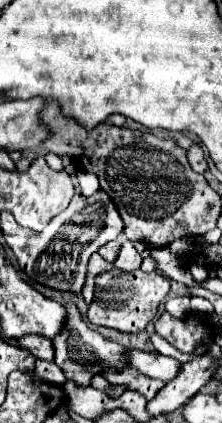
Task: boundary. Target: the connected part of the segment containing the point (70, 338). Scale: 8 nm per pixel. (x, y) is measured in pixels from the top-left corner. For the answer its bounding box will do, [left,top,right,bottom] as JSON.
[51,304,125,386]

